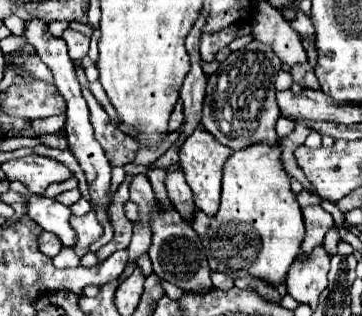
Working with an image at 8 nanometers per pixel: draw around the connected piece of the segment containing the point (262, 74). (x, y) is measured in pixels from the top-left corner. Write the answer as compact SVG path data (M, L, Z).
M251 41L245 49L241 51L233 51L221 65L219 69L209 75L207 79L207 95L205 95L205 107L203 107L203 119L201 125L219 139L219 143L229 145L233 151L237 149L245 149L251 147L255 143L269 143L269 145L277 145L279 137L275 133L275 123L279 119L279 107L275 103L275 75L281 69L281 61L279 57L273 53L271 47L263 45L261 41Z

